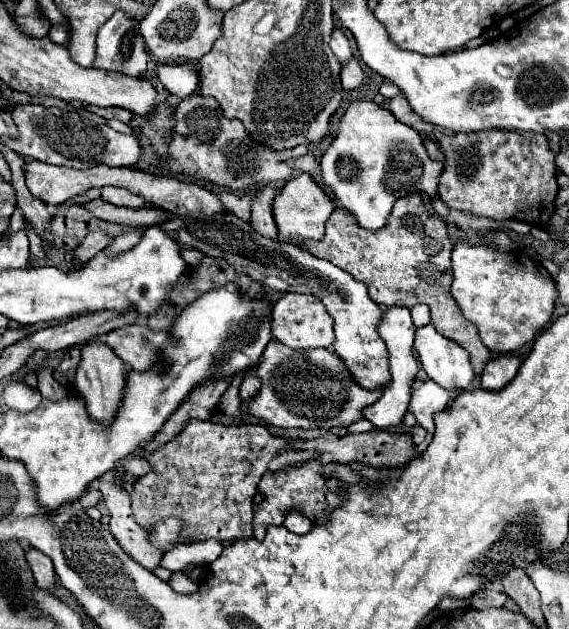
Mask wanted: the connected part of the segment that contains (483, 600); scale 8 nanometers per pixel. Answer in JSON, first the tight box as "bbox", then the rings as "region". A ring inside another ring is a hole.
{"bbox":[471,590,507,610],"region":[[[479,590],[471,596],[471,608],[473,610],[485,610],[485,608],[503,608],[507,596],[503,592],[495,590]]]}

